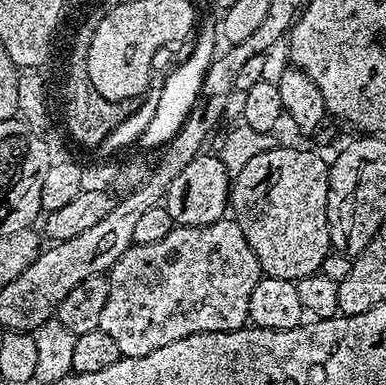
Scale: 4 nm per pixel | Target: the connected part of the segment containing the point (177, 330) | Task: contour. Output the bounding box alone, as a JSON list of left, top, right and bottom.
[100,216,262,358]

